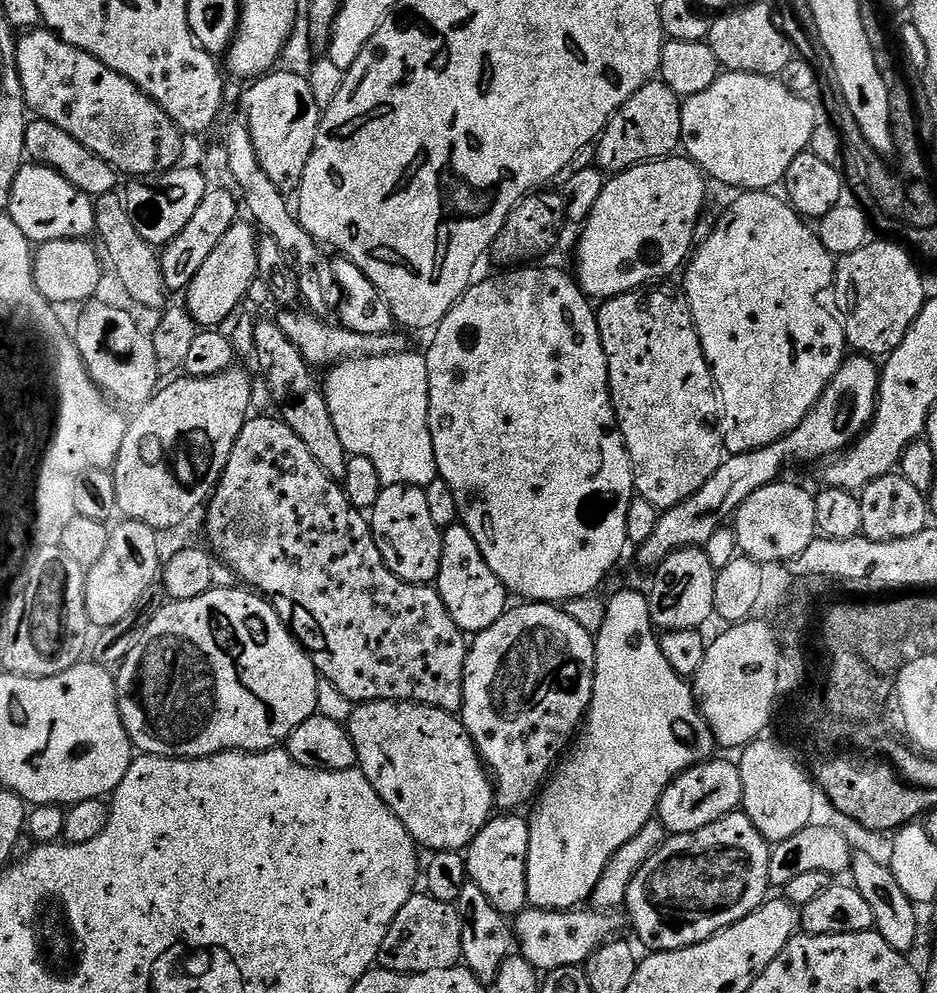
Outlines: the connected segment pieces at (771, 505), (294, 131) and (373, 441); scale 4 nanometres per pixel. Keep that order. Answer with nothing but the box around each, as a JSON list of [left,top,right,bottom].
[[734,483,818,566],[238,70,322,193],[322,350,438,489]]

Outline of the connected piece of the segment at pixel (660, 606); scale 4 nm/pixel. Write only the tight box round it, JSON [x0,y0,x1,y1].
[647,547,717,632]

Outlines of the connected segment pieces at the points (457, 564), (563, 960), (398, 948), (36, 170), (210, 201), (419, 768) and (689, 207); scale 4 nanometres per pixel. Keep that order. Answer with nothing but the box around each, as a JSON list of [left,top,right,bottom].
[[434,523,510,634],[514,908,626,974],[378,894,462,976],[7,162,96,246],[158,187,238,293],[346,700,495,853],[574,154,709,302]]

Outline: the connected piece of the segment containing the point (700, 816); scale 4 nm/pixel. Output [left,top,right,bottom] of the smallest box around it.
[658,758,743,836]

